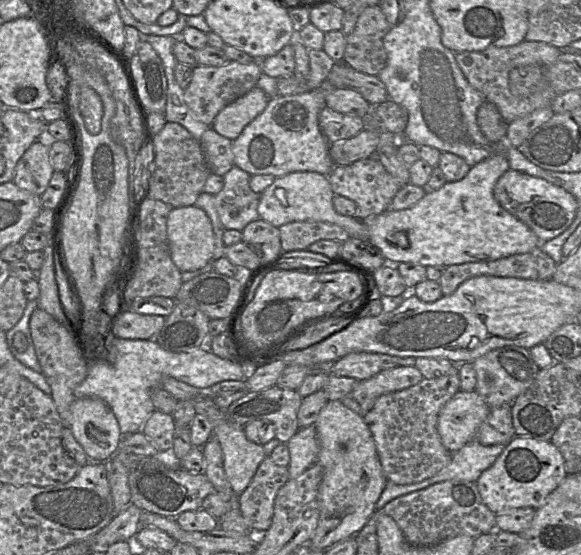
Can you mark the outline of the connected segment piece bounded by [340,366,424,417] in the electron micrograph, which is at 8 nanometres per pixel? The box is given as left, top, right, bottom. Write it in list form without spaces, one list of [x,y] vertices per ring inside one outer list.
[[[395,366],[369,379],[358,381],[352,391],[340,401],[344,406],[364,417],[381,395],[410,388],[423,378],[415,366]]]

